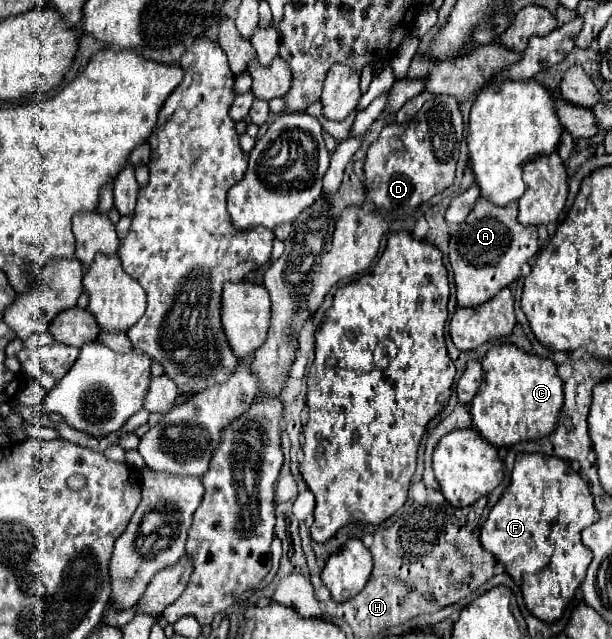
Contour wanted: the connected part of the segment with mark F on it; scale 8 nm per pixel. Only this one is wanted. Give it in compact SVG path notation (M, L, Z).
M521 454L515 460L511 484L491 508L479 540L481 546L505 566L515 584L519 584L527 610L543 622L557 622L575 596L575 590L585 580L585 570L591 564L591 552L581 542L581 530L593 524L595 516L589 484L569 466L569 462L543 454Z

